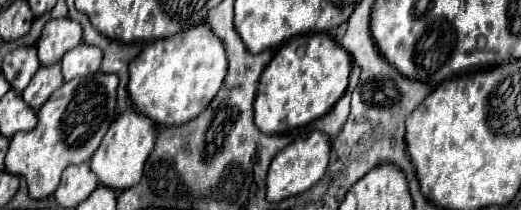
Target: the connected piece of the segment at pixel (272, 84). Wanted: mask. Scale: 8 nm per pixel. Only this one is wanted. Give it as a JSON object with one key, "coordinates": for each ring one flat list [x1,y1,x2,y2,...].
{"coordinates":[[313,33,289,39,269,61,259,77,259,89,253,103,255,125,273,135,307,125,323,117,345,93,351,73,349,53,327,33]]}

